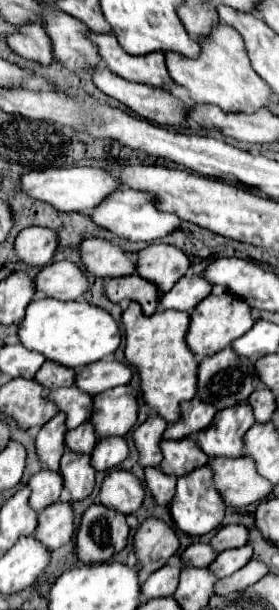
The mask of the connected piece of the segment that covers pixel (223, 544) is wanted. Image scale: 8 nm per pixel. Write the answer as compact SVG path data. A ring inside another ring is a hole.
M238 524L224 526L224 528L220 528L212 536L210 546L214 550L218 550L218 552L224 552L228 548L240 548L240 546L244 546L246 544L246 538L248 538L248 530L244 526L238 526Z

